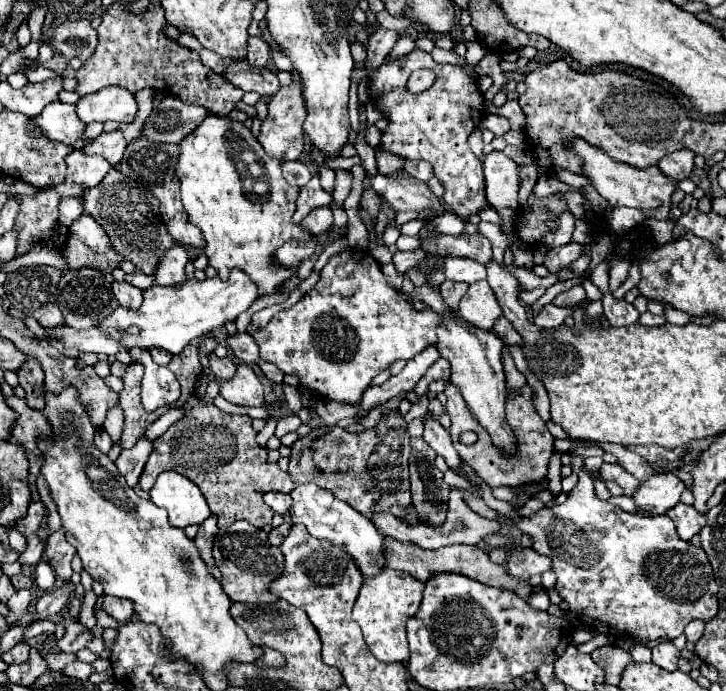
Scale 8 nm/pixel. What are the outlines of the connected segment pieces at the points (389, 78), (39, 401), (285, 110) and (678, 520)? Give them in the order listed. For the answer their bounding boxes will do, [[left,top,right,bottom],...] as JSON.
[[369,48,489,222],[17,356,45,410],[259,78,305,160],[667,502,705,540]]

